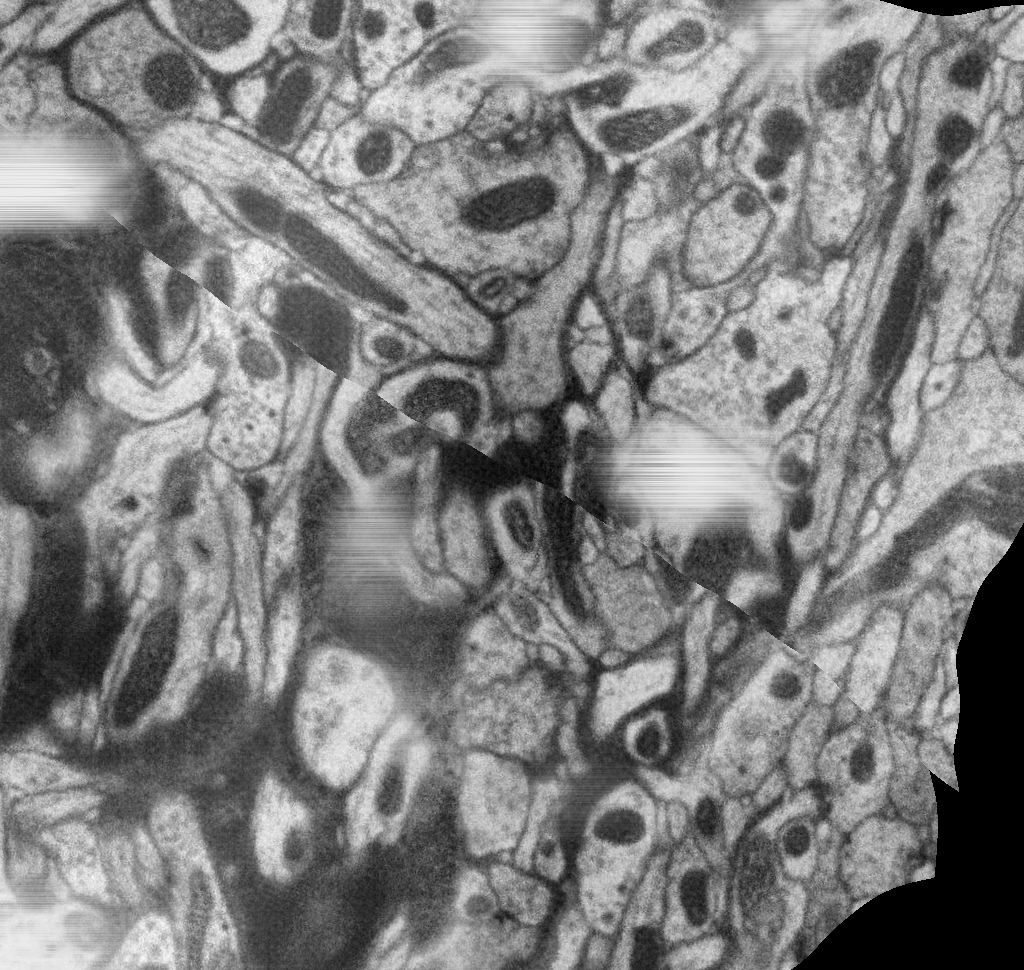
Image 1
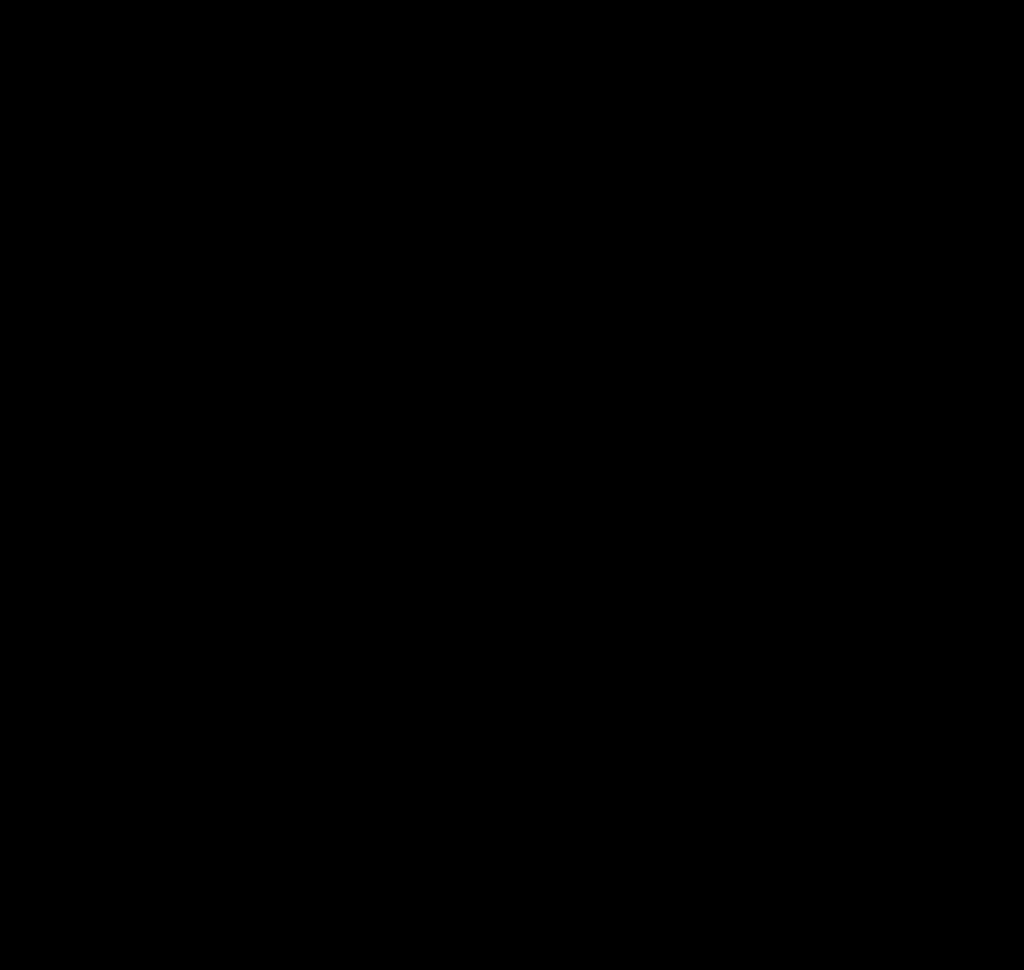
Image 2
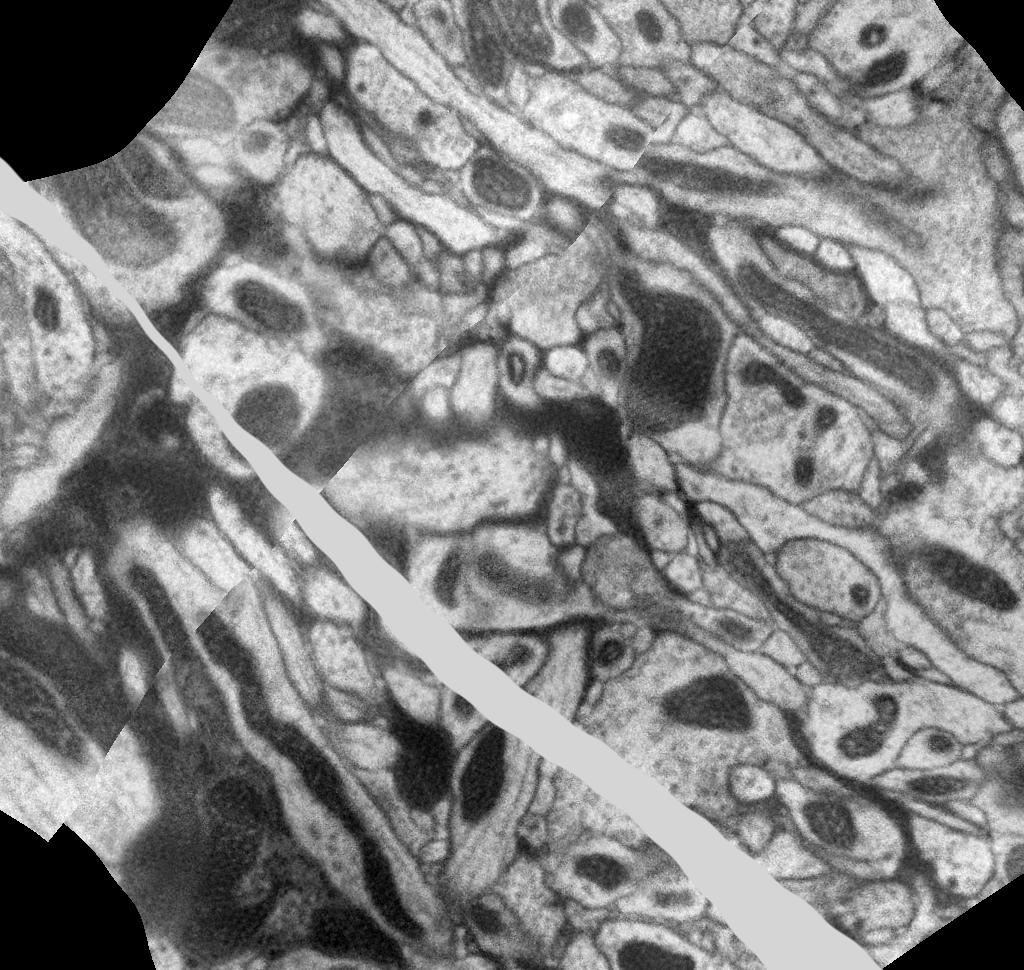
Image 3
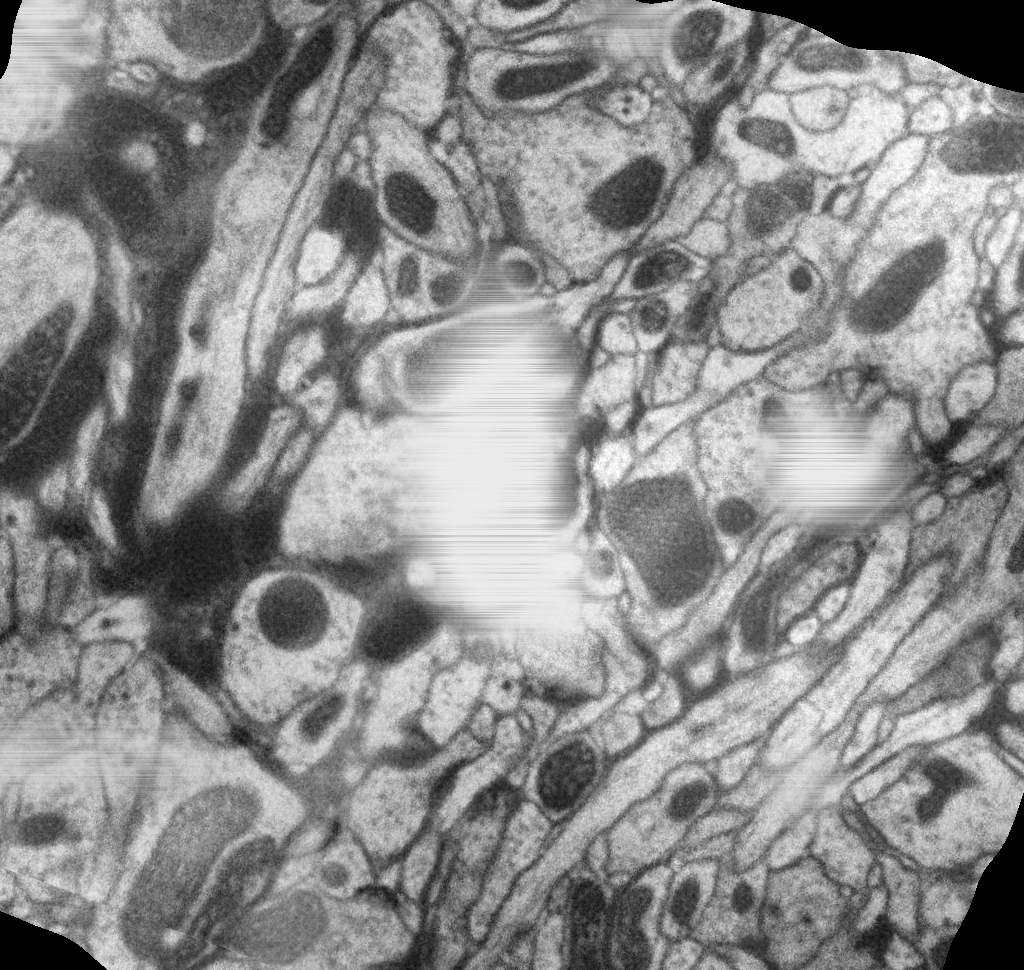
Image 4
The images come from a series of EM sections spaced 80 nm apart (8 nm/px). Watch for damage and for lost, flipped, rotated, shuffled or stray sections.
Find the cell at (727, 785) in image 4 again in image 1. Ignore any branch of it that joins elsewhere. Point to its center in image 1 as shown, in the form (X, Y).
(831, 661)

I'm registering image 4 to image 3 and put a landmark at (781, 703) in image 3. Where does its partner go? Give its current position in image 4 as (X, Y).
(687, 187)

